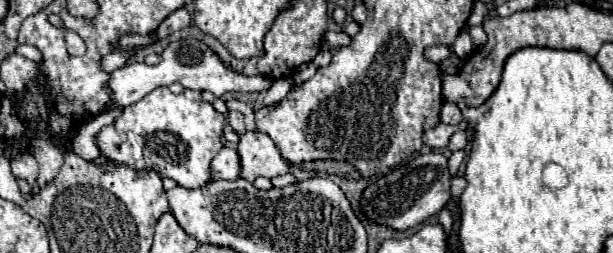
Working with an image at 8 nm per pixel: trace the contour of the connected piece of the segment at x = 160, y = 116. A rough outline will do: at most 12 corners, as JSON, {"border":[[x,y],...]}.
{"border":[[160,86],[98,134],[108,160],[212,180],[224,114]]}

